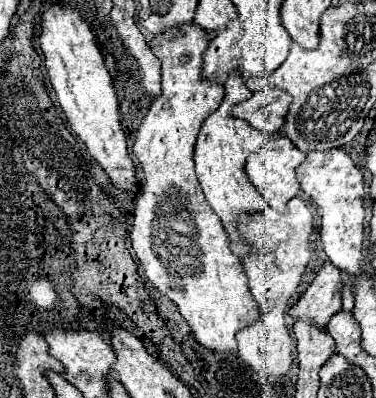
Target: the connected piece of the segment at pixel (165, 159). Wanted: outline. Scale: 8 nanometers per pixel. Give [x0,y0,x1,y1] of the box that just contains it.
[131,21,257,355]

